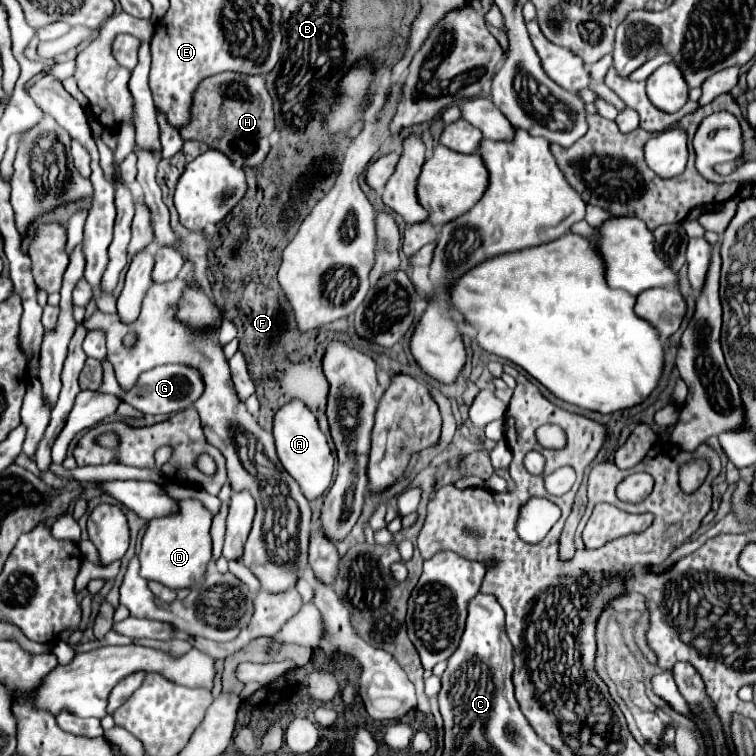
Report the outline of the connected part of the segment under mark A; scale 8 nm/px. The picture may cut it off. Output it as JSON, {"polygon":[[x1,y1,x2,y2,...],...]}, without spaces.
{"polygon":[[300,400,286,402,272,420,272,434,278,448,278,458,284,466,284,470,300,484,302,494,308,500,314,500,326,492,326,488,332,482,332,470,334,470,334,456,332,450,324,438,324,434,318,428,316,416,308,410,308,406]]}

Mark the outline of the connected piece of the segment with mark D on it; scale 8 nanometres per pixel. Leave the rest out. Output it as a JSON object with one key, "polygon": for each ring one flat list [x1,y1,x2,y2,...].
{"polygon":[[186,498,178,504,180,508,176,514,148,522,140,552,140,576,146,580,156,580,174,590,196,586,204,578,206,566,212,558,212,514,196,498]]}

